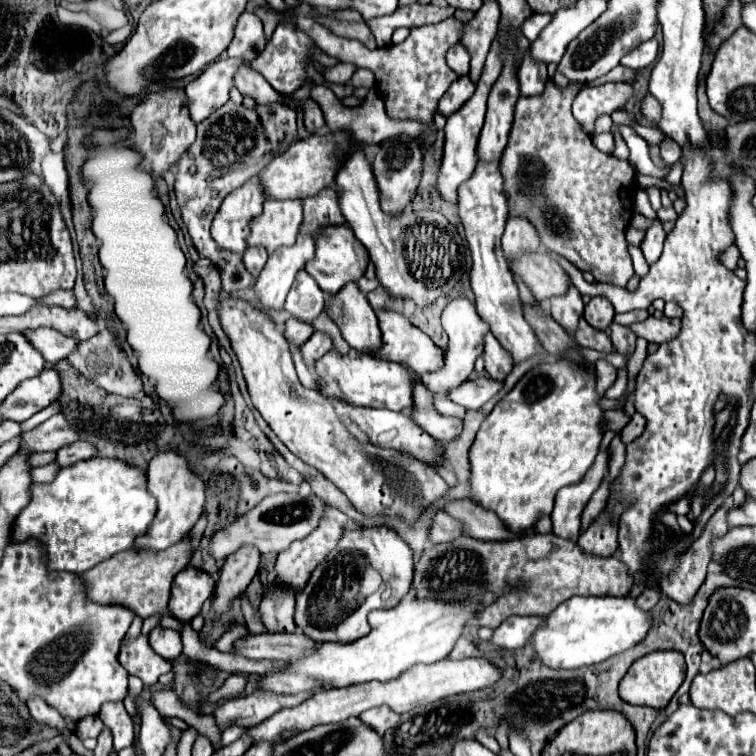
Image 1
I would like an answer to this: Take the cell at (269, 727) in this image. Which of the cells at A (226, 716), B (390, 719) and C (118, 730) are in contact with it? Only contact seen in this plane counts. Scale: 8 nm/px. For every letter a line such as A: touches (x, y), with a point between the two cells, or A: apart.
A: touches (280, 710)
B: touches (381, 706)
C: apart

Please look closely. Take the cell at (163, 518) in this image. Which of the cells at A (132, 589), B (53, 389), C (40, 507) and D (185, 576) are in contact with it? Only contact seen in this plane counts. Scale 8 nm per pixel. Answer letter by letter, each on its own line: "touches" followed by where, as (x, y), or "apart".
A: touches (161, 550)
B: apart
C: touches (155, 507)
D: apart

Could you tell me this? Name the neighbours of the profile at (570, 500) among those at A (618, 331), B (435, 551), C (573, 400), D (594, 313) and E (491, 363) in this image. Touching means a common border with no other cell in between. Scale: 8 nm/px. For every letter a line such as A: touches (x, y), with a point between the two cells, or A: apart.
A: apart
B: touches (563, 537)
C: touches (573, 483)
D: apart
E: apart

